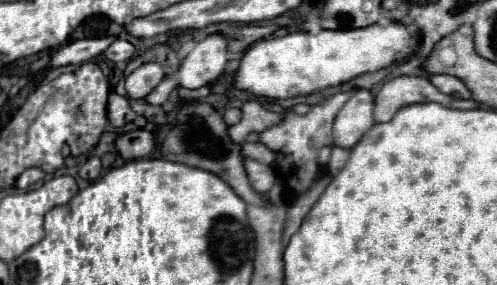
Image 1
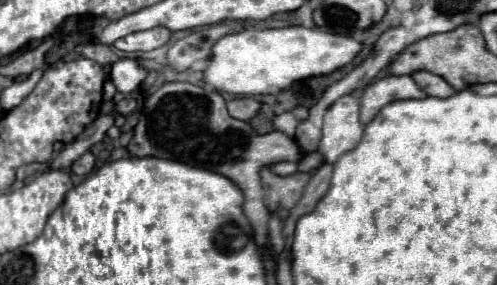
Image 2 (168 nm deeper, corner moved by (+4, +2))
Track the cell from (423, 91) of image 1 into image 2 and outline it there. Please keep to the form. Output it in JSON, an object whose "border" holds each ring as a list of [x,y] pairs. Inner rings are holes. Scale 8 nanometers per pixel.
{"border":[[[384,76],[374,84],[368,84],[360,96],[360,122],[368,124],[380,108],[406,98],[426,98],[412,76]]]}

